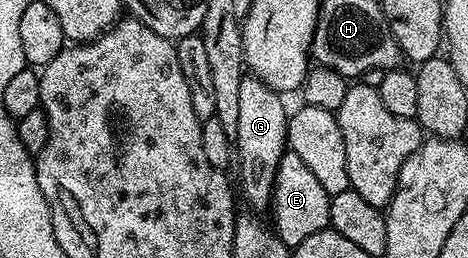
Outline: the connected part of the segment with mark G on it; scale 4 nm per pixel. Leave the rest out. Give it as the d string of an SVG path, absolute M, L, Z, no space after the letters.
M248 73L245 74L244 80L242 81L242 89L238 89L238 98L239 98L239 112L238 112L238 133L236 134L236 138L234 140L234 155L238 160L238 167L240 163L240 175L244 178L244 199L249 208L253 212L256 213L264 213L269 210L271 201L272 201L272 187L276 184L276 170L278 169L278 165L280 164L280 158L282 158L286 153L286 148L288 146L288 116L290 114L289 108L284 108L284 103L282 100L281 92L274 91L272 88L268 87L264 84L261 79L256 78L255 75Z

